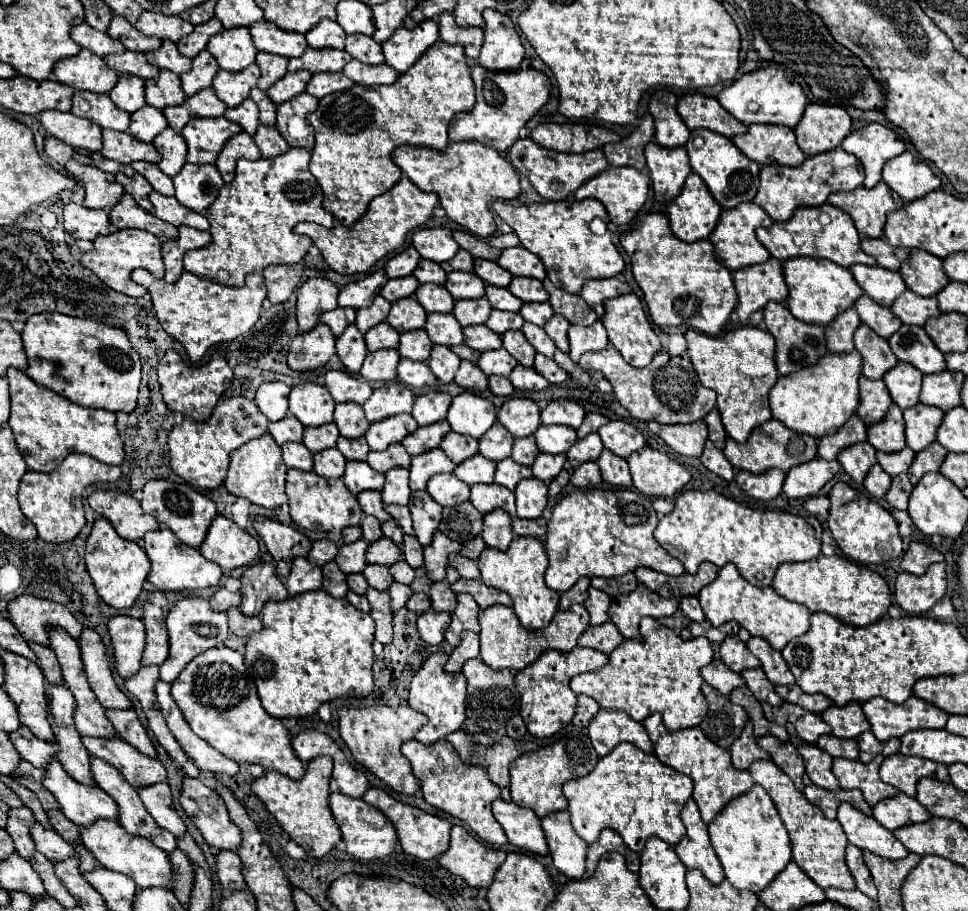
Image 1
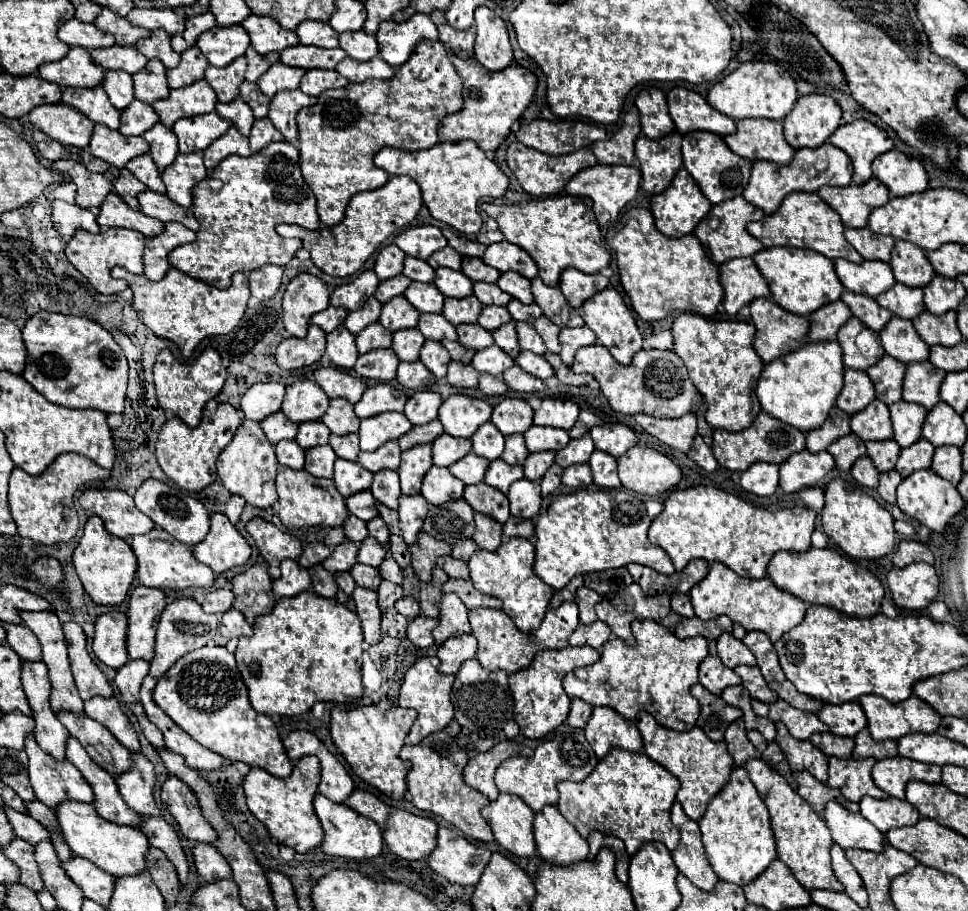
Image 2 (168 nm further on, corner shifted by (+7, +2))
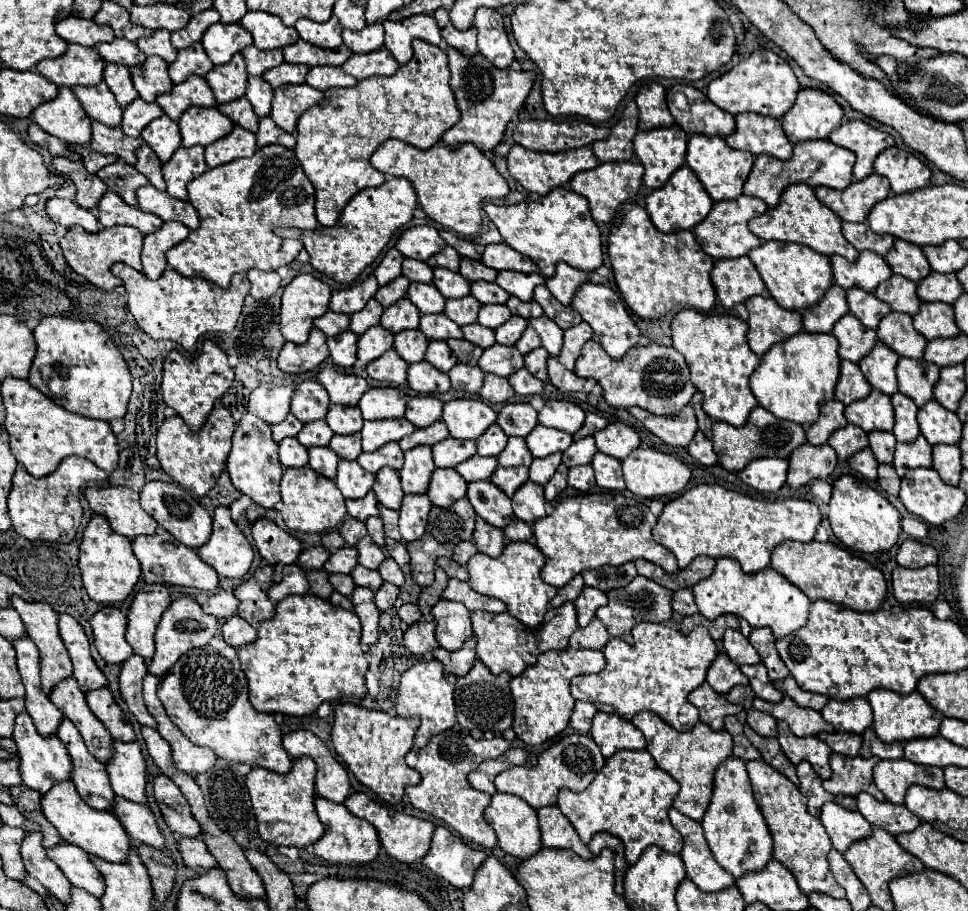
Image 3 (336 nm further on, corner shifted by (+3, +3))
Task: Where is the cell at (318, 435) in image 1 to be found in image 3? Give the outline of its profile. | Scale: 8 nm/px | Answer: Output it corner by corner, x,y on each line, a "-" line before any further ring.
322,420
322,422
308,422
308,424
304,424
304,428
298,434
298,440
306,448
312,448
312,446
328,446
328,442
330,442
332,436
334,436
334,432

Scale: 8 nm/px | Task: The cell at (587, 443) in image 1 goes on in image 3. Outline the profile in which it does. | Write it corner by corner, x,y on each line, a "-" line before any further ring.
586,436
582,440
576,440
570,444
570,448
564,450
562,454
562,464
568,468
580,466
580,464
590,464
596,454
596,444
592,436

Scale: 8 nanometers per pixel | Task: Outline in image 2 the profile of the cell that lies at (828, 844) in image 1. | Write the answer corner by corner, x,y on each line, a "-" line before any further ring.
750,759
750,761
746,761
744,767
746,767
758,795
762,797
762,801
768,807
778,859
790,867
790,871
800,881
800,885
804,885
806,891
812,891
812,889
842,891
842,883
838,883
838,879
832,873
830,847
834,845
834,841
832,841
832,835
830,835
824,819
820,819
812,811
812,807
782,779
782,775
778,775
774,769
770,769
762,759

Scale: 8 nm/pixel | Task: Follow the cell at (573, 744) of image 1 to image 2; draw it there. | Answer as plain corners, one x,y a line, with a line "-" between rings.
568,723
560,725
554,735
536,747
534,757
510,757
496,769
496,787
502,793
518,795
532,811
540,811
546,805
556,805
556,783
560,781
584,781
596,767
598,757
590,749
590,743
584,737
584,731
570,727

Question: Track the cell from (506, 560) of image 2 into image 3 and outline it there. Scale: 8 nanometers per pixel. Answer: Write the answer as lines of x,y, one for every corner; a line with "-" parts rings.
508,542
498,558
490,558
478,552
466,564
470,572
470,586
480,594
502,600
508,612
528,628
536,628
544,622
548,604
556,596
556,588
540,578
542,566
544,566
544,554
530,542

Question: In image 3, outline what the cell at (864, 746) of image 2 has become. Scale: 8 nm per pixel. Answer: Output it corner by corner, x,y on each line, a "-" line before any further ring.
868,728
864,734
862,734
862,748
860,748
860,756
866,758
866,756
878,756
878,758
888,758
888,752
886,752
886,744
882,740
878,740
878,736
874,734
872,728

